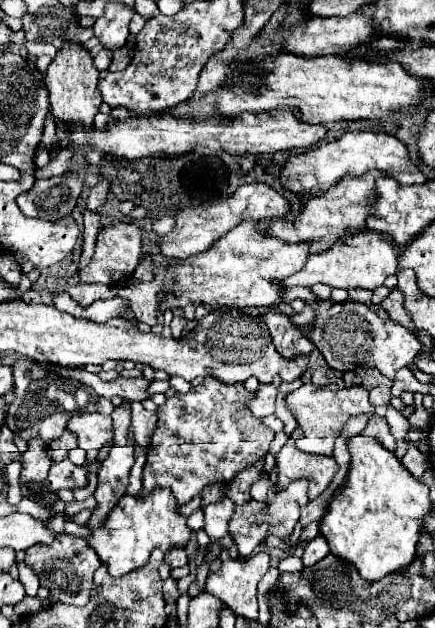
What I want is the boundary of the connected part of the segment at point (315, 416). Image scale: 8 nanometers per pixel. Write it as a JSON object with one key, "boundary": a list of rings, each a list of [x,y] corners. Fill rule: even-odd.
{"boundary":[[[304,383],[300,389],[288,393],[284,401],[304,433],[304,437],[296,441],[296,447],[302,449],[304,453],[316,455],[332,455],[334,441],[350,415],[358,413],[368,413],[370,417],[374,415],[374,407],[368,401],[368,391],[364,387],[338,387],[338,385],[314,387],[312,383]]]}

